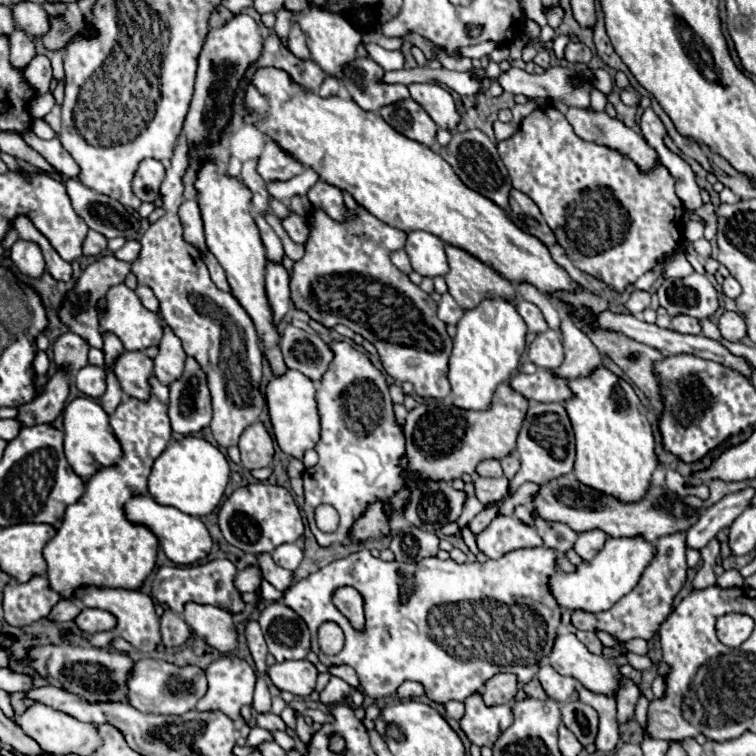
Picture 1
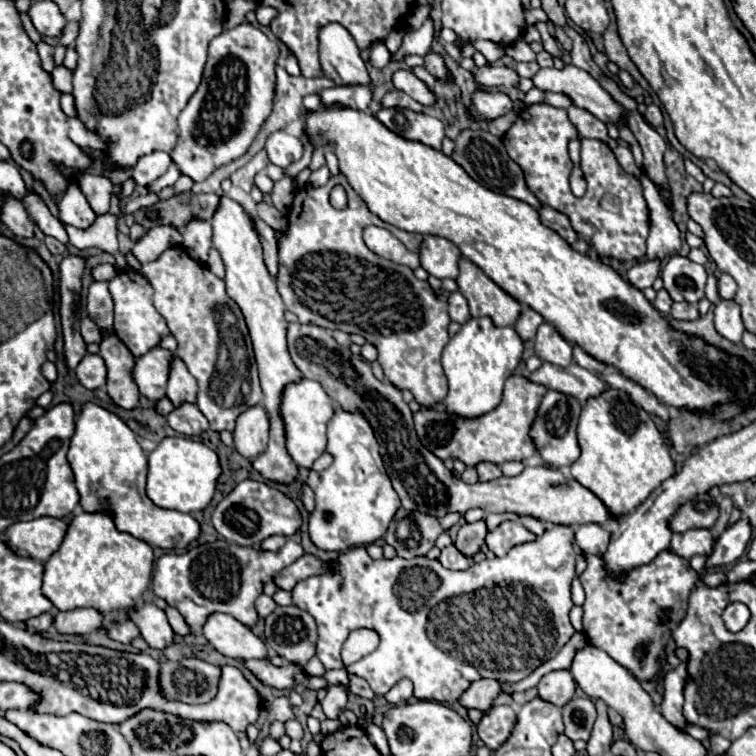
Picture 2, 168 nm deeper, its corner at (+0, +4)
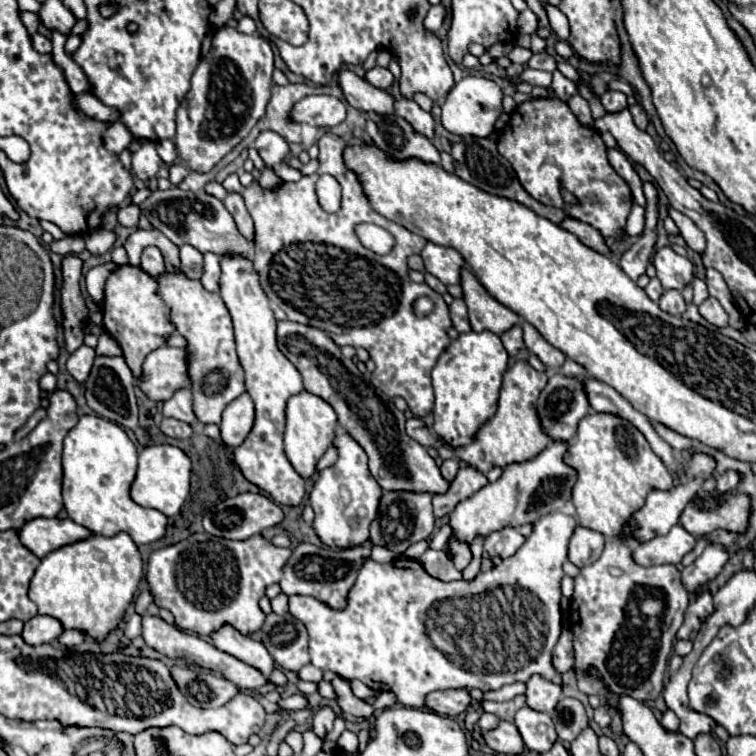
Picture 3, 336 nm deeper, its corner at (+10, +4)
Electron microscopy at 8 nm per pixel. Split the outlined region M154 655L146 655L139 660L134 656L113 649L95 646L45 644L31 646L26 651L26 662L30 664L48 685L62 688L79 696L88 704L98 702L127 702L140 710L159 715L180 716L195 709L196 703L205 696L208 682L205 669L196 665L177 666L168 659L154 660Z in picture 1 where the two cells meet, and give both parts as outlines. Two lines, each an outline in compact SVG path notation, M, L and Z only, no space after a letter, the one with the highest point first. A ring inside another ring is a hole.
M66 641L64 644L45 644L31 646L26 651L26 662L30 664L48 685L62 688L79 696L88 704L98 702L127 702L129 696L128 678L136 658L113 649L95 646L76 645Z
M154 655L136 658L133 670L129 673L127 703L140 710L159 715L180 716L189 710L195 709L196 703L205 696L208 682L205 669L196 665L177 666L168 659L154 660Z

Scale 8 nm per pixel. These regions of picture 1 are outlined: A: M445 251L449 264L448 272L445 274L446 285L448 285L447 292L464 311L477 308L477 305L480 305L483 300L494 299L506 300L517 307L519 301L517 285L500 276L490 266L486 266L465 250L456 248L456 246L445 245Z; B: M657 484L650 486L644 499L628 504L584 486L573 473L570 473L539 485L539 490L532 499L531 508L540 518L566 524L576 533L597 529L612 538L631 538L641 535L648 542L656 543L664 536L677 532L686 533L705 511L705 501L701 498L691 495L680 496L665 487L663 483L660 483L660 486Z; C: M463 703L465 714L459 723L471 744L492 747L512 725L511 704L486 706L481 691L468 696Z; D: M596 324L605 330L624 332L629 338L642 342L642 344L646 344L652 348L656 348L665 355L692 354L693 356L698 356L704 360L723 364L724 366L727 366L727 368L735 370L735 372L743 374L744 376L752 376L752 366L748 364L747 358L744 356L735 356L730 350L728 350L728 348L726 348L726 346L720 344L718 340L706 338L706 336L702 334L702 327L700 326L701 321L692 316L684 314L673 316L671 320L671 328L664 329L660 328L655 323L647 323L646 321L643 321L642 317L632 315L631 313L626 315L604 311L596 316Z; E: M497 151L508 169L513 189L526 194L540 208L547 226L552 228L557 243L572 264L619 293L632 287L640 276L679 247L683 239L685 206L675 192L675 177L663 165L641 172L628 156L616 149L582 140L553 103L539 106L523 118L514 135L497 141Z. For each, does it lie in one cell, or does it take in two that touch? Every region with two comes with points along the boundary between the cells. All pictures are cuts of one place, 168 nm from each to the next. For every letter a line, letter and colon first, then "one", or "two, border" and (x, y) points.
A: one
B: one
C: one
D: two, border (670, 329), (684, 334), (701, 333)
E: one

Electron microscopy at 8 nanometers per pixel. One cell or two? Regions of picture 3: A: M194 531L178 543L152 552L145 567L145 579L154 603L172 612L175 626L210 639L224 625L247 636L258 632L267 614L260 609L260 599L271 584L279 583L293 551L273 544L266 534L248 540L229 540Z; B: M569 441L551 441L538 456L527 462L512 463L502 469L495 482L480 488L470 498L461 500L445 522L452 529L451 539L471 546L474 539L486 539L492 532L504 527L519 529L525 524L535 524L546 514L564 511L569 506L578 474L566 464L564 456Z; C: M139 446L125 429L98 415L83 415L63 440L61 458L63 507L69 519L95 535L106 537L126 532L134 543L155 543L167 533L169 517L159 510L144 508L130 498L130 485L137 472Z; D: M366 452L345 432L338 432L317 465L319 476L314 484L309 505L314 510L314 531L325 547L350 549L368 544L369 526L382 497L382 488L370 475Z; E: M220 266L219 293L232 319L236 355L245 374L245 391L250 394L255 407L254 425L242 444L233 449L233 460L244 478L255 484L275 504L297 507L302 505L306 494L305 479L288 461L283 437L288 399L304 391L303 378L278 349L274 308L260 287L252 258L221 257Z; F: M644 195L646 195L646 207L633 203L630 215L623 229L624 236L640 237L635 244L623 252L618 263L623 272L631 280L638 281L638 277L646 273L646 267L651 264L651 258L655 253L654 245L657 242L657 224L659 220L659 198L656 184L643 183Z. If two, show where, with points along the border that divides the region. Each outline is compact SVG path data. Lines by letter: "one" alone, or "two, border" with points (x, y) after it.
A: one
B: one
C: one
D: two, border (333, 445), (336, 446), (337, 459), (332, 466), (326, 467), (319, 472)
E: one
F: two, border (645, 208), (644, 227), (642, 233), (638, 235)

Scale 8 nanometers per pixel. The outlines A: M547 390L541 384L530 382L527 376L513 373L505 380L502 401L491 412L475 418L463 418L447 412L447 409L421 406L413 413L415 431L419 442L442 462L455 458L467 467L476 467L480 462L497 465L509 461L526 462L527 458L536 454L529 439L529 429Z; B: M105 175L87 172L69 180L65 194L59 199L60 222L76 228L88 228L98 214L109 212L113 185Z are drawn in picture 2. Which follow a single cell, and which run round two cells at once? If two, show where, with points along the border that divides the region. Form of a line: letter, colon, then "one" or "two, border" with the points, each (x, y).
A: one
B: two, border (76, 180), (77, 186), (86, 198), (89, 206), (97, 214)

